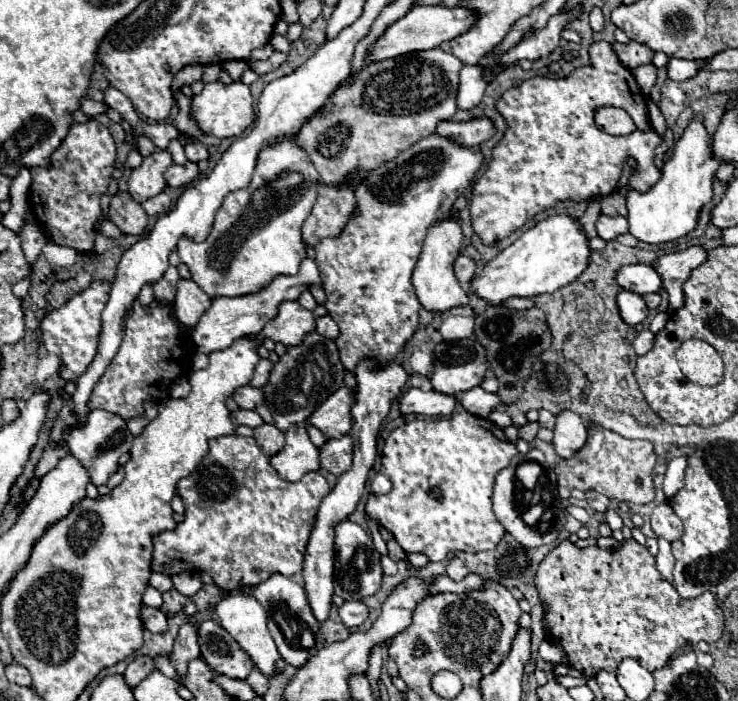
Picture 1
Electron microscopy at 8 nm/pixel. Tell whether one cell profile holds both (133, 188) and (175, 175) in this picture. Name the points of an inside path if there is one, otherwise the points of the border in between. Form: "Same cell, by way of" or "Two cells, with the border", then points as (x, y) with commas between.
Two cells, with the border (167, 186), (165, 173), (166, 170), (168, 170), (168, 168), (173, 163)

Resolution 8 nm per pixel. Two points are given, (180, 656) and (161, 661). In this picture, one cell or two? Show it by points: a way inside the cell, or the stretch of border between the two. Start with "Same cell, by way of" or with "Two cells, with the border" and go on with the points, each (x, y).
Two cells, with the border (168, 655), (168, 660), (170, 660), (171, 665), (176, 669), (179, 679)

